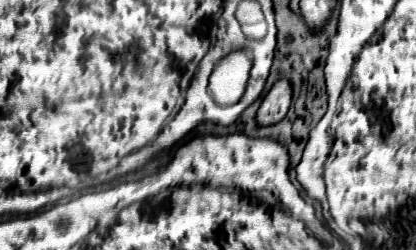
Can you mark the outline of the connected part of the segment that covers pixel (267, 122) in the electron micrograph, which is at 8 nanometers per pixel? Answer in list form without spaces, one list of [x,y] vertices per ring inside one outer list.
[[[279,80],[265,94],[259,110],[257,110],[257,126],[273,126],[281,122],[291,104],[291,84],[287,80]]]

